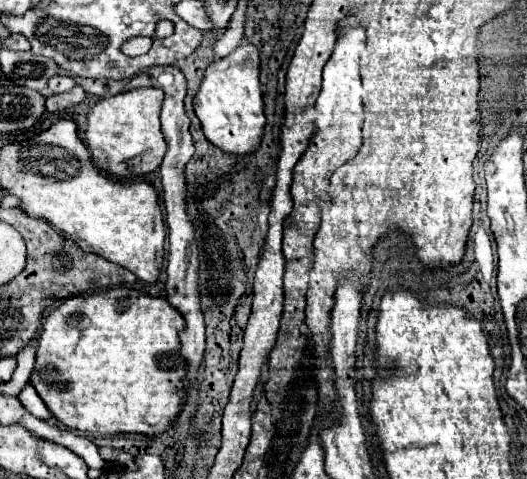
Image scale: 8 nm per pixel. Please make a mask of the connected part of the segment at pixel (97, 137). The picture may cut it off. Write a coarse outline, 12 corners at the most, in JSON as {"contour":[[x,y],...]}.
{"contour":[[135,88],[89,110],[83,140],[117,180],[157,170],[163,92]]}

